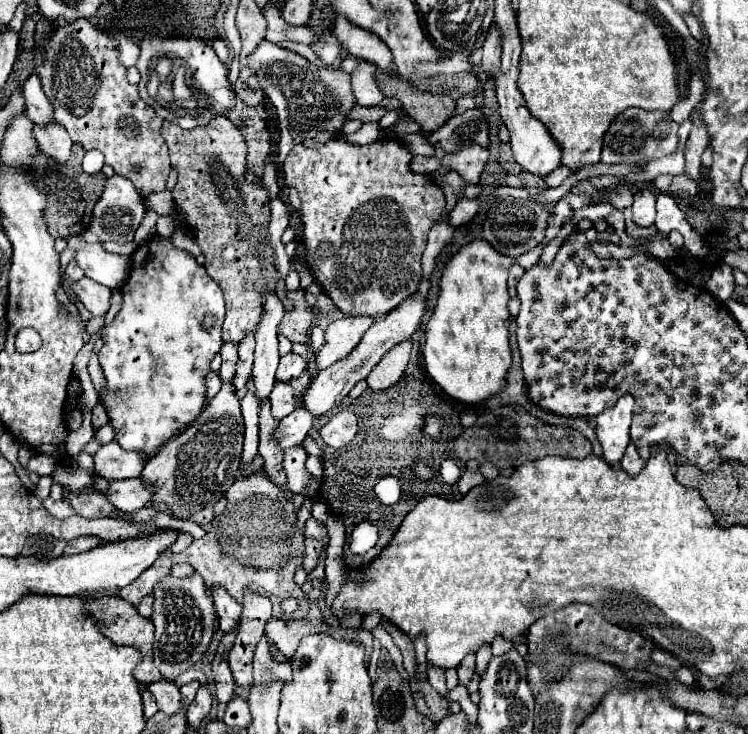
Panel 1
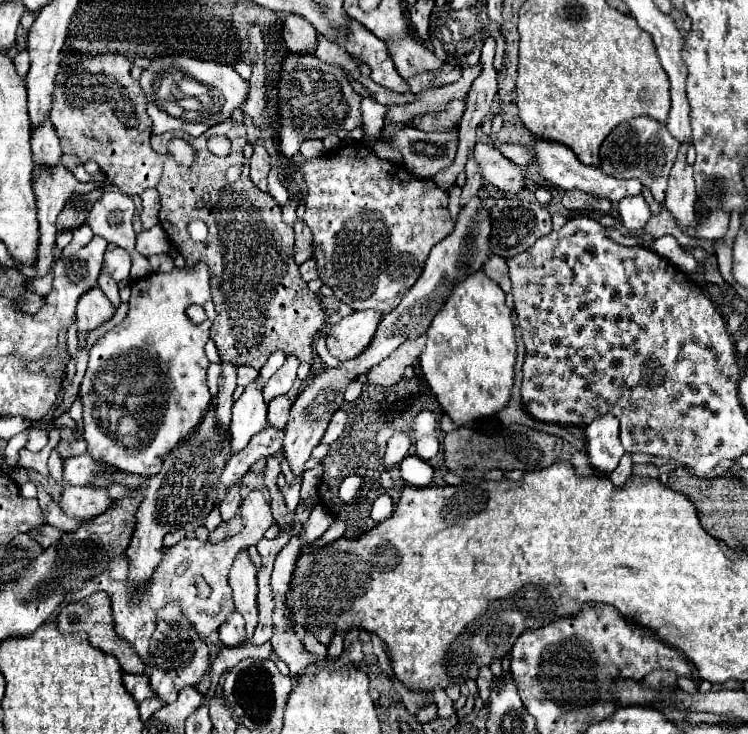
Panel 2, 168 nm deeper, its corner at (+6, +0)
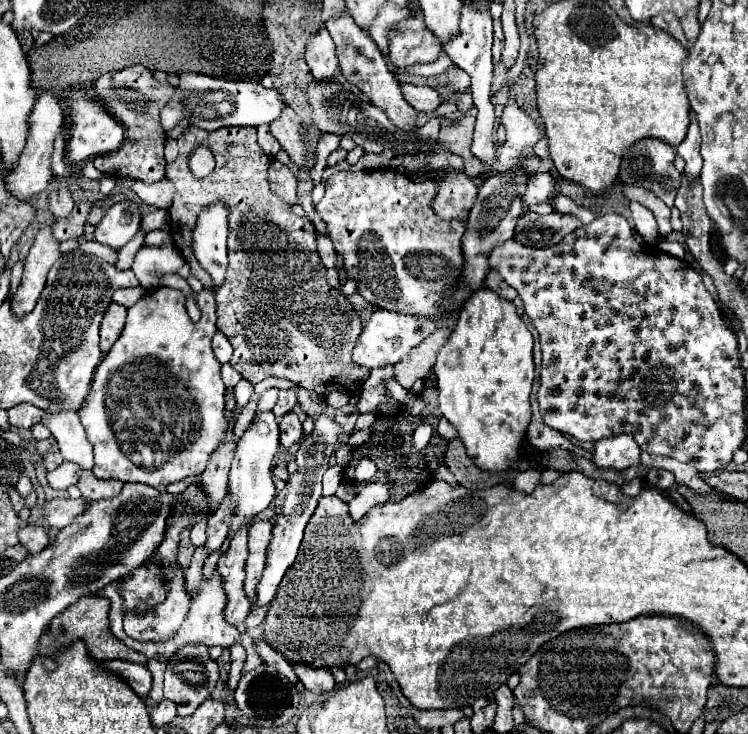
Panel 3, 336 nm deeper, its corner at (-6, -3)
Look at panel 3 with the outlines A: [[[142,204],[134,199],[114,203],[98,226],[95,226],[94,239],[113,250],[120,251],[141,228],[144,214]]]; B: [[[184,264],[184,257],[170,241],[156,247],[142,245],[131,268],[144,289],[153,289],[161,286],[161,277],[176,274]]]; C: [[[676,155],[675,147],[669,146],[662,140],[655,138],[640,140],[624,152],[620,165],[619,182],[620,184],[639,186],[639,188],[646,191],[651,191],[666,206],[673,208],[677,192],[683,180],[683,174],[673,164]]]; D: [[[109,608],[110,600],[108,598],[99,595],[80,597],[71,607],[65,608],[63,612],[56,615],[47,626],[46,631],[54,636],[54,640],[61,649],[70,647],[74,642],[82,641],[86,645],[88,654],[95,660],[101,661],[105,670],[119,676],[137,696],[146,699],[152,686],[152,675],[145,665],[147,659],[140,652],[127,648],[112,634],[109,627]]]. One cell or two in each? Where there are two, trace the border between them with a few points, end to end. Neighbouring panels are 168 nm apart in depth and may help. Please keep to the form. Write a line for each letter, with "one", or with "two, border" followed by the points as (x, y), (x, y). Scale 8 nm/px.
A: one
B: one
C: one
D: two, border (102, 662), (107, 659), (123, 659), (145, 665)

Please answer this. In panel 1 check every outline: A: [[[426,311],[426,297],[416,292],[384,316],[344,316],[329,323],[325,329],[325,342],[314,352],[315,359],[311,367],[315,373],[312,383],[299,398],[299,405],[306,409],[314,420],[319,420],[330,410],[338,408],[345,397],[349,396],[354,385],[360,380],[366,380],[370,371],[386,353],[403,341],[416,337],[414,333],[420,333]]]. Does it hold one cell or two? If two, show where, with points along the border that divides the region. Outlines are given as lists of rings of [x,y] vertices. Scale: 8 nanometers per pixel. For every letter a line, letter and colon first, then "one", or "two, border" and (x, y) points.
A: two, border (375, 318), (352, 352), (339, 358), (327, 367), (315, 371)

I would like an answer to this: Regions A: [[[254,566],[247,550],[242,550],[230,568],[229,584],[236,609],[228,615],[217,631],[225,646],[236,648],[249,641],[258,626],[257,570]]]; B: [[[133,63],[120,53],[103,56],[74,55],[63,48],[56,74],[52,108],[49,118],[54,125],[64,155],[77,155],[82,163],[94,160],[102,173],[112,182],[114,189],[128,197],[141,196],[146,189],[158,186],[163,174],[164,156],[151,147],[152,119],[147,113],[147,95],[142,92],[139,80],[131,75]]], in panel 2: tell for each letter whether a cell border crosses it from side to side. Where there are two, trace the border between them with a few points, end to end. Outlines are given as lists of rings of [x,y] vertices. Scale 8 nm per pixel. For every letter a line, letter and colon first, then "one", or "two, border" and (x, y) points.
A: two, border (235, 610), (243, 618), (244, 638), (246, 640)
B: one

